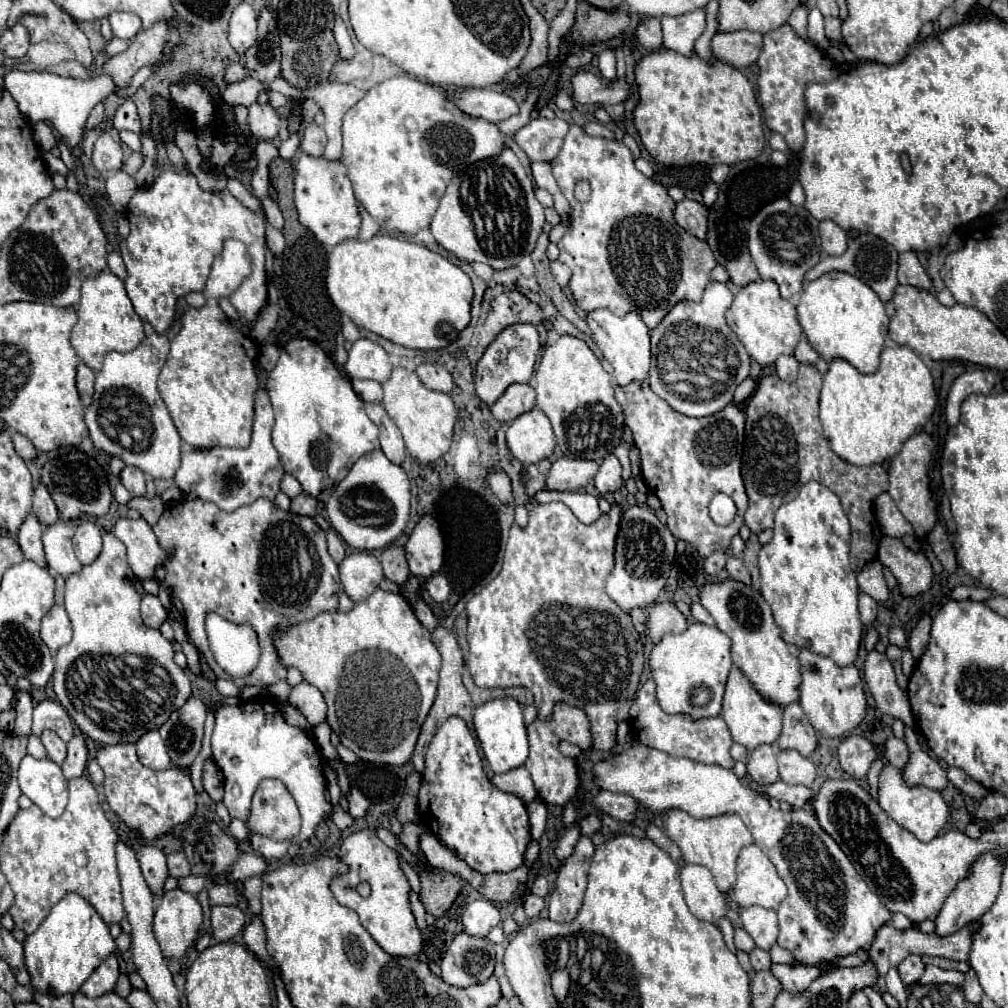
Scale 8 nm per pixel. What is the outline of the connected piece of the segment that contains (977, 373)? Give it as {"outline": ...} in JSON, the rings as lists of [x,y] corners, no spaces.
{"outline":[[[975,366],[959,375],[947,395],[947,407],[945,407],[945,419],[949,425],[959,423],[959,407],[965,397],[973,393],[992,394],[996,383],[996,374],[988,368]]]}

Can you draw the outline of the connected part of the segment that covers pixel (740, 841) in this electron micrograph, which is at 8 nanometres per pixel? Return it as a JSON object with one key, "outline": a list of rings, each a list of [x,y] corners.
{"outline":[[[673,809],[673,811],[669,811],[667,823],[665,823],[665,833],[681,849],[683,859],[687,863],[703,865],[711,871],[721,893],[727,893],[733,889],[737,855],[745,845],[753,843],[749,829],[745,827],[745,823],[741,821],[741,817],[737,813],[727,813],[727,815],[719,815],[719,817],[709,817],[709,819],[695,819],[681,809]]]}

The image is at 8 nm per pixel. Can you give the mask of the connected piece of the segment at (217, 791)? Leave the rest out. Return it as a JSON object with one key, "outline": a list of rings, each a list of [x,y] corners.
{"outline":[[[207,759],[203,765],[203,787],[213,803],[219,803],[223,799],[223,773],[213,759]]]}

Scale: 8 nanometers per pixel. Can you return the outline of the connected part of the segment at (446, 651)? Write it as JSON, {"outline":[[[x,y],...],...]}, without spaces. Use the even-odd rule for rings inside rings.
{"outline":[[[437,627],[437,629],[433,631],[433,643],[437,645],[437,649],[439,649],[439,653],[441,653],[441,657],[443,657],[443,665],[441,665],[441,675],[439,675],[435,703],[433,703],[433,707],[431,707],[431,711],[429,711],[425,723],[423,723],[423,729],[421,729],[421,735],[419,735],[419,739],[417,739],[415,753],[413,753],[413,759],[411,759],[413,765],[415,765],[415,769],[417,769],[419,773],[421,773],[421,769],[423,769],[423,757],[425,757],[425,753],[427,753],[427,747],[429,747],[433,735],[437,733],[439,725],[443,725],[449,717],[457,715],[457,717],[465,719],[468,727],[473,729],[473,714],[475,709],[479,706],[473,703],[473,699],[471,699],[469,693],[467,693],[467,687],[465,687],[465,683],[463,683],[463,677],[471,677],[471,671],[469,671],[469,667],[467,667],[467,659],[469,659],[469,657],[465,658],[461,649],[459,649],[457,637],[455,637],[451,631],[447,631],[445,627]]]}

